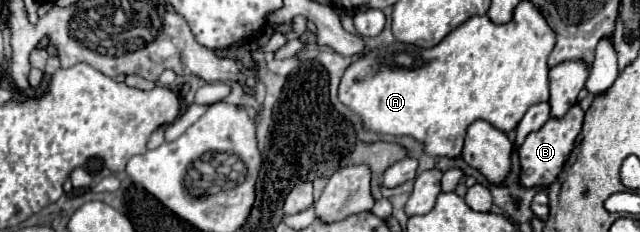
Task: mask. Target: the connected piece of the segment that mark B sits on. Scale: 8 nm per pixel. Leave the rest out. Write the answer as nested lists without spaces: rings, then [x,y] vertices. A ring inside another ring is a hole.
[[[576,103],[570,107],[570,111],[564,117],[550,117],[542,129],[530,133],[526,137],[526,141],[520,147],[520,185],[524,189],[534,189],[534,187],[542,187],[548,189],[550,185],[554,185],[554,181],[558,181],[564,165],[568,163],[570,153],[576,147],[576,139],[582,131],[582,123],[584,123],[584,109]]]

